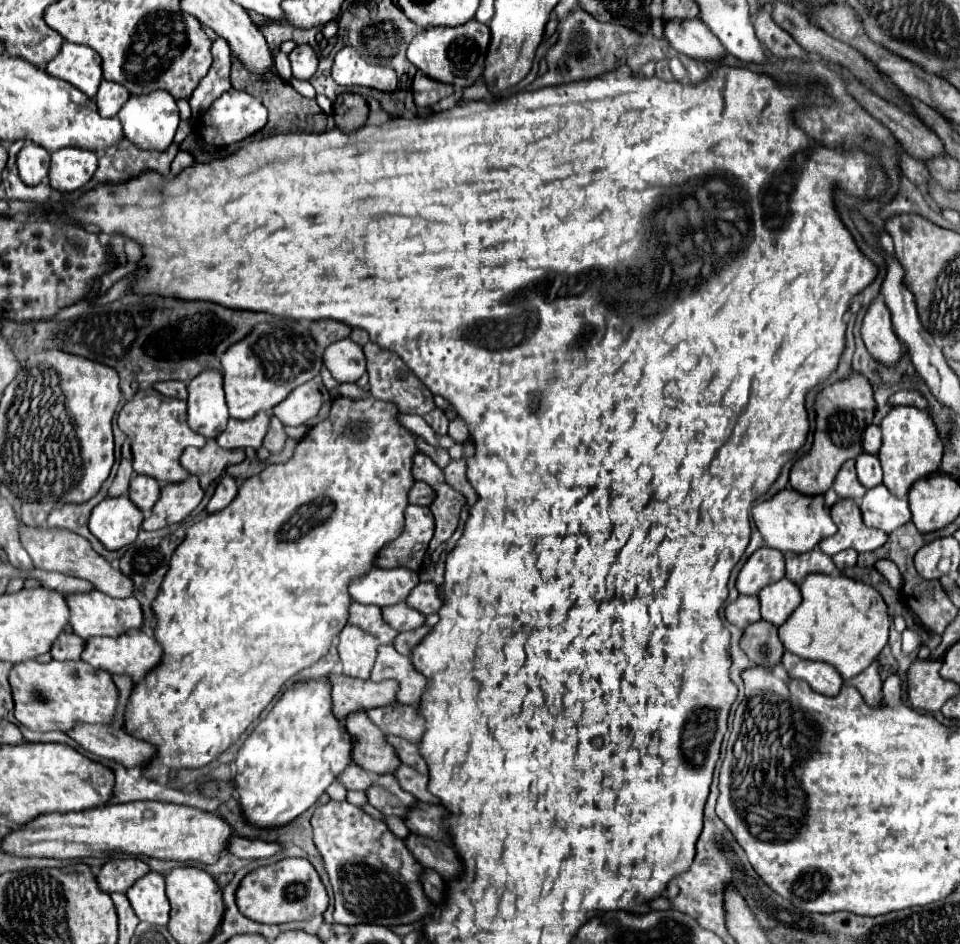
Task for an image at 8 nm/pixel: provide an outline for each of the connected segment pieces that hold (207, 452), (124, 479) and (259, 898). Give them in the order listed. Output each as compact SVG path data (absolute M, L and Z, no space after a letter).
M210 439L202 449L188 447L180 457L180 465L200 479L202 489L218 479L226 471L226 467L242 461L244 449L222 449L214 439Z
M128 443L122 447L122 459L120 459L120 467L118 467L118 473L108 489L108 497L120 497L120 495L126 495L128 493L128 485L134 477L134 469L132 469L132 453L130 453L130 447Z
M286 857L274 865L260 867L248 873L238 891L236 903L242 915L252 921L278 925L288 921L304 921L314 915L322 915L328 907L328 893L314 869L314 865L304 857Z

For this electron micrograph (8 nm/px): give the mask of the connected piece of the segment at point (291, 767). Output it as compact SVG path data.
M326 679L296 683L272 707L274 717L260 721L238 751L234 785L248 825L260 829L288 825L314 805L350 763L352 739L330 711L330 689Z

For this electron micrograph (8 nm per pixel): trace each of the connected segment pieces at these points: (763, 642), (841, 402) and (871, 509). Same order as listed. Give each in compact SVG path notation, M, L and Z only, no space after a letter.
M760 619L744 629L740 647L752 665L778 665L784 655L784 645L778 639L778 627Z
M852 371L848 377L824 387L816 395L814 411L816 411L816 429L812 447L790 469L790 485L804 495L818 495L818 493L824 495L832 487L834 477L838 475L842 463L862 453L862 433L866 431L866 425L872 423L876 411L872 385L862 373Z
M886 485L868 489L860 501L860 511L868 527L878 527L886 533L892 533L896 527L910 521L908 499L894 497Z

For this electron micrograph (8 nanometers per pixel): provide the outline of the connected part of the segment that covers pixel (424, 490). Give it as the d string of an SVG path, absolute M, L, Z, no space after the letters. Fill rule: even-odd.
M416 481L408 493L408 501L412 505L422 505L422 507L428 507L434 499L434 491L430 489L430 485L422 483L422 481Z

